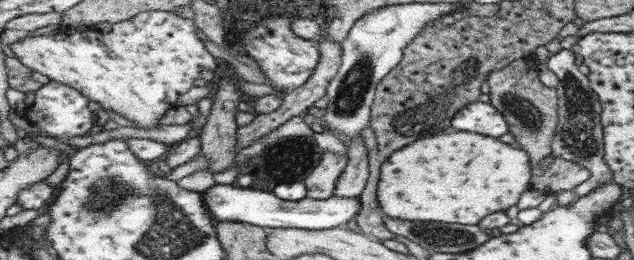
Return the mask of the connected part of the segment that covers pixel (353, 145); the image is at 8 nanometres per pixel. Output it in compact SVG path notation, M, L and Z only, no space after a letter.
M359 137L344 138L344 144L350 156L349 165L339 179L338 186L335 188L337 198L359 198L369 182L369 148L367 142L360 140Z

